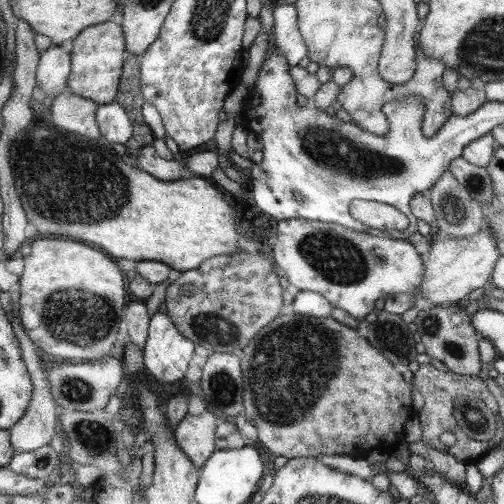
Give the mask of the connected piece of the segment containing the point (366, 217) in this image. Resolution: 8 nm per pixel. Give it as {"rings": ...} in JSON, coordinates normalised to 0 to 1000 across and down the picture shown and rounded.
{"rings":[[[702,395],[692,405],[692,419],[700,435],[748,462],[804,456],[810,446],[810,437],[792,415],[764,403]]]}

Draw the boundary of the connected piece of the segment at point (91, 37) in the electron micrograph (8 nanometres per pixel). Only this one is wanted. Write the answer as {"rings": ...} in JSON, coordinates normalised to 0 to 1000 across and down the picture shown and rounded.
{"rings":[[[208,44],[167,58],[145,79],[139,105],[141,143],[133,151],[131,179],[194,208],[220,204],[232,190],[234,169],[242,155],[240,123],[248,99],[250,83],[244,83],[244,63],[232,46]]]}

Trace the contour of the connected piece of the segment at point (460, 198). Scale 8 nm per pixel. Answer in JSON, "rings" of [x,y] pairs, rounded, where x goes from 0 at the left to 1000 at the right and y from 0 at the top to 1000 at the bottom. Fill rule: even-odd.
{"rings":[[[879,339],[849,379],[863,437],[859,468],[871,472],[929,470],[962,450],[954,409],[903,357],[895,339]]]}

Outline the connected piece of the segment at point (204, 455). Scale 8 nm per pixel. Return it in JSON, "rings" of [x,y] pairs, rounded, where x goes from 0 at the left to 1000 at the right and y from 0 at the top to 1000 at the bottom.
{"rings":[[[403,815],[395,823],[375,823],[353,833],[343,849],[343,867],[353,885],[363,885],[379,909],[387,909],[387,925],[399,925],[423,901],[427,877],[427,825]]]}

